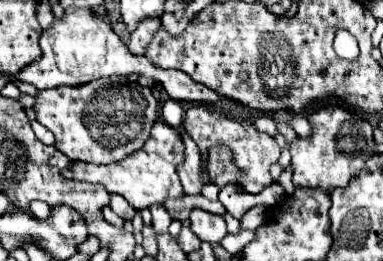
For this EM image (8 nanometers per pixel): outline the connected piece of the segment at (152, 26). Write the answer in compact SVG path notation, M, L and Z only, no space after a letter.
M146 19L146 21L142 21L142 23L134 29L134 33L130 35L128 49L130 49L134 55L144 55L146 45L150 43L152 35L158 31L160 25L162 25L160 19Z

